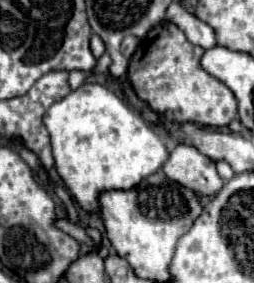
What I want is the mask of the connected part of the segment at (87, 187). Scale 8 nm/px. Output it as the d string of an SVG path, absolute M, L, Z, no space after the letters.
M83 83L65 99L53 103L45 117L51 135L55 169L69 193L87 213L99 213L99 195L111 189L133 189L145 177L163 169L169 151L159 133L129 109L111 89L99 83Z

